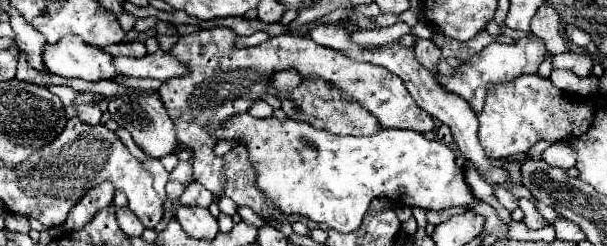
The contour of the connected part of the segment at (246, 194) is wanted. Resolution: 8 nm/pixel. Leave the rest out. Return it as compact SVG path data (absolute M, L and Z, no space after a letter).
M234 147L224 155L224 171L226 171L226 187L224 195L230 197L238 207L250 207L256 211L264 223L270 223L276 217L280 217L280 223L292 223L294 217L280 215L272 209L272 205L262 197L262 193L254 185L254 169L248 161L248 151L244 147Z

